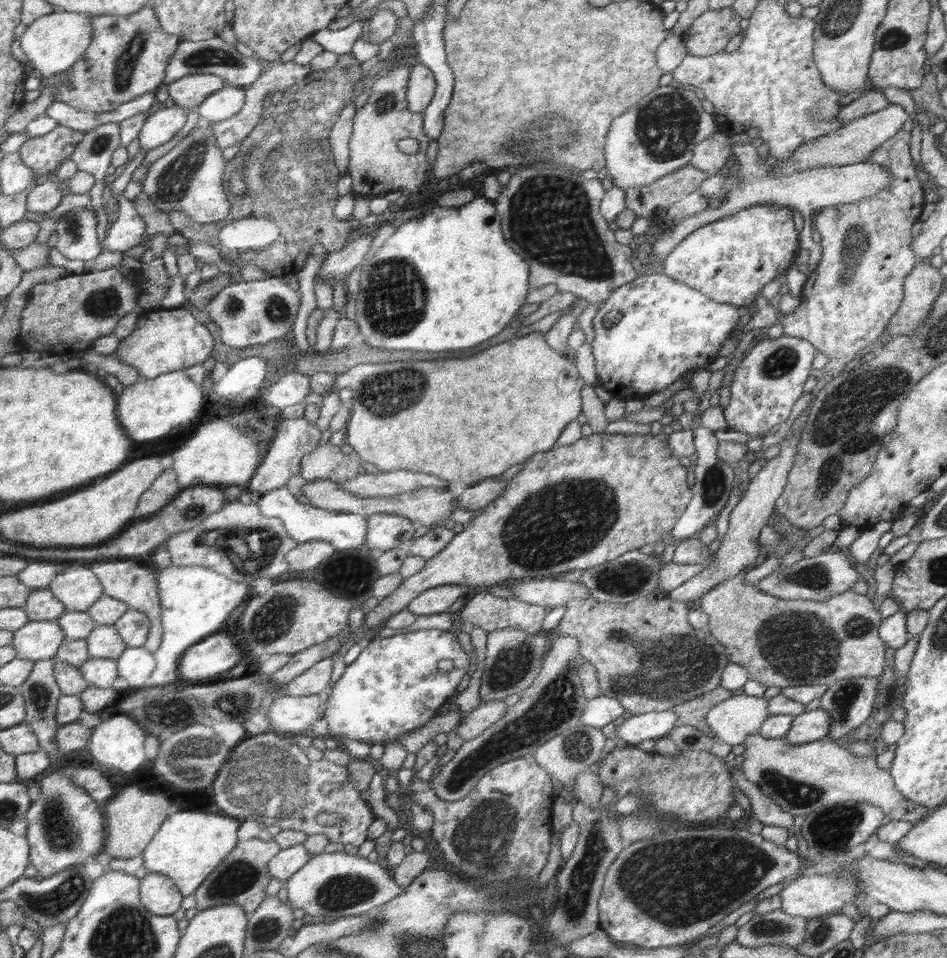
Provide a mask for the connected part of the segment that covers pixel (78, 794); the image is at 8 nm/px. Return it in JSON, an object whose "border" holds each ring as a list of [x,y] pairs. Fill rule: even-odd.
{"border":[[[58,769],[42,778],[38,798],[26,811],[26,838],[30,842],[30,862],[42,877],[62,872],[66,867],[84,865],[88,858],[98,858],[105,844],[104,816],[90,792],[73,783],[70,769]]]}

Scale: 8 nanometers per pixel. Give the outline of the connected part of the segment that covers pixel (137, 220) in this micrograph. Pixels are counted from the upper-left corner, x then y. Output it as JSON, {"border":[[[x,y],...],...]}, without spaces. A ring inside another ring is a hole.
{"border":[[[122,195],[117,200],[120,214],[116,221],[110,224],[106,237],[101,241],[104,251],[125,251],[145,240],[144,218],[137,211],[133,201]]]}

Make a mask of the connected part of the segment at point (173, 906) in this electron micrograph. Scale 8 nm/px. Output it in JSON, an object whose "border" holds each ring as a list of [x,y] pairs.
{"border":[[[147,874],[140,886],[141,904],[156,915],[173,915],[180,909],[183,896],[178,887],[162,874]]]}

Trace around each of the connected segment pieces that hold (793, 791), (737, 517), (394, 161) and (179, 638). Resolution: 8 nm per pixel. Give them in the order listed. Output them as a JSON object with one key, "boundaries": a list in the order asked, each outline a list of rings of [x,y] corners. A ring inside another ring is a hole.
{"boundaries":[[[[754,733],[749,734],[743,743],[746,751],[738,764],[746,778],[755,782],[766,796],[792,816],[804,816],[824,805],[844,801],[880,807],[886,822],[890,818],[892,821],[919,823],[928,814],[928,808],[904,798],[896,790],[893,776],[877,765],[874,756],[856,756],[826,739],[793,745],[784,738],[771,739]]],[[[799,434],[791,437],[787,436],[780,442],[781,447],[778,455],[772,459],[765,460],[761,470],[748,483],[748,490],[744,492],[741,500],[732,509],[729,516],[729,527],[722,537],[719,549],[713,555],[712,562],[709,566],[703,568],[700,574],[670,591],[667,594],[668,598],[676,602],[688,603],[708,594],[718,583],[725,582],[726,579],[731,579],[746,569],[754,568],[752,562],[756,562],[756,558],[760,556],[760,551],[762,551],[762,548],[757,544],[761,530],[768,524],[770,516],[776,514],[774,512],[774,504],[777,504],[777,501],[785,491],[785,484],[788,482],[789,472],[798,450],[798,439],[800,439]]],[[[413,53],[395,60],[392,70],[376,80],[370,89],[370,97],[361,109],[356,110],[353,119],[352,136],[349,142],[350,156],[348,172],[352,177],[352,192],[355,197],[371,199],[388,192],[408,189],[418,192],[425,188],[432,166],[428,164],[426,149],[429,137],[424,131],[422,112],[410,112],[407,89],[411,69],[415,61]],[[404,138],[416,138],[419,148],[416,154],[404,154],[398,149],[398,142]]],[[[178,566],[158,570],[158,592],[162,592],[161,624],[166,624],[166,640],[162,648],[153,652],[156,661],[154,670],[146,679],[144,686],[160,686],[176,680],[182,655],[202,638],[214,634],[230,616],[236,606],[250,594],[249,585],[232,581],[214,569],[205,566]]]]}

